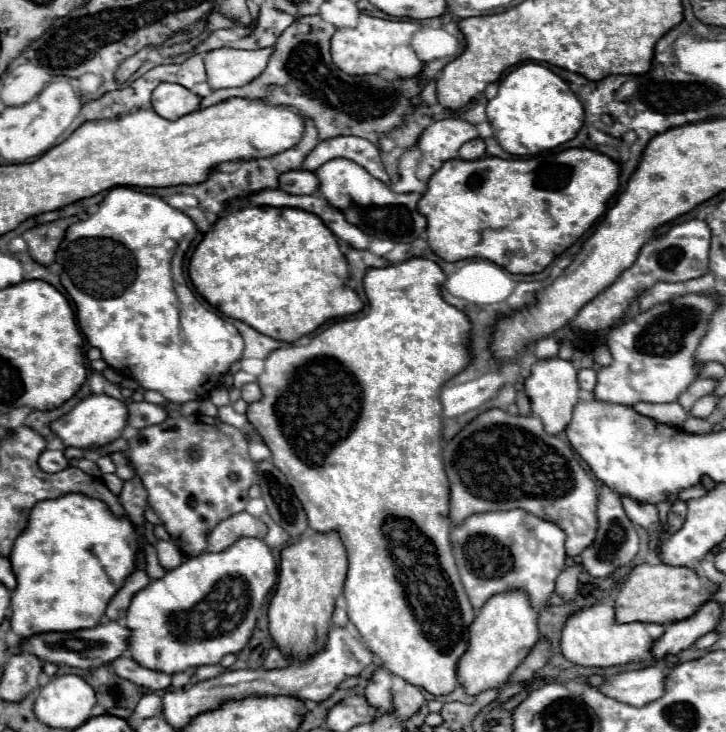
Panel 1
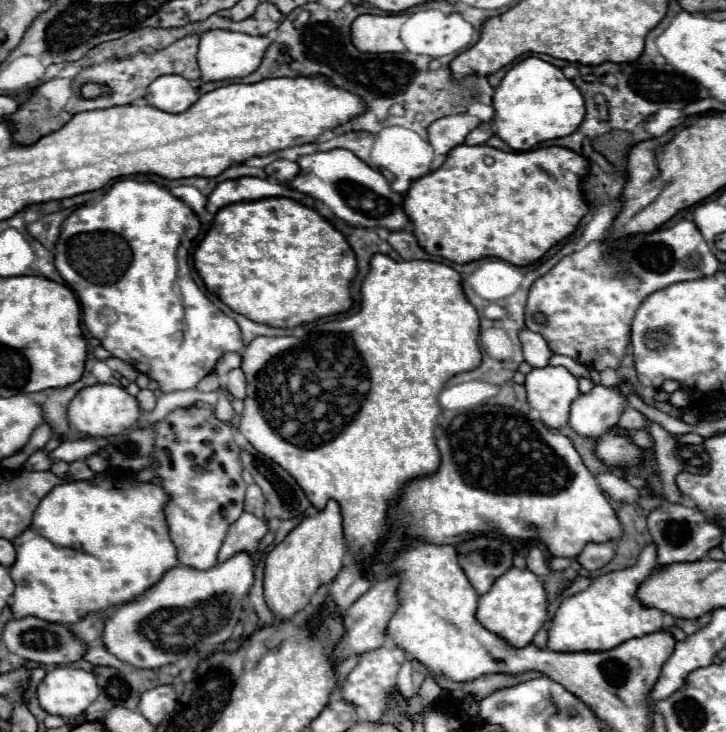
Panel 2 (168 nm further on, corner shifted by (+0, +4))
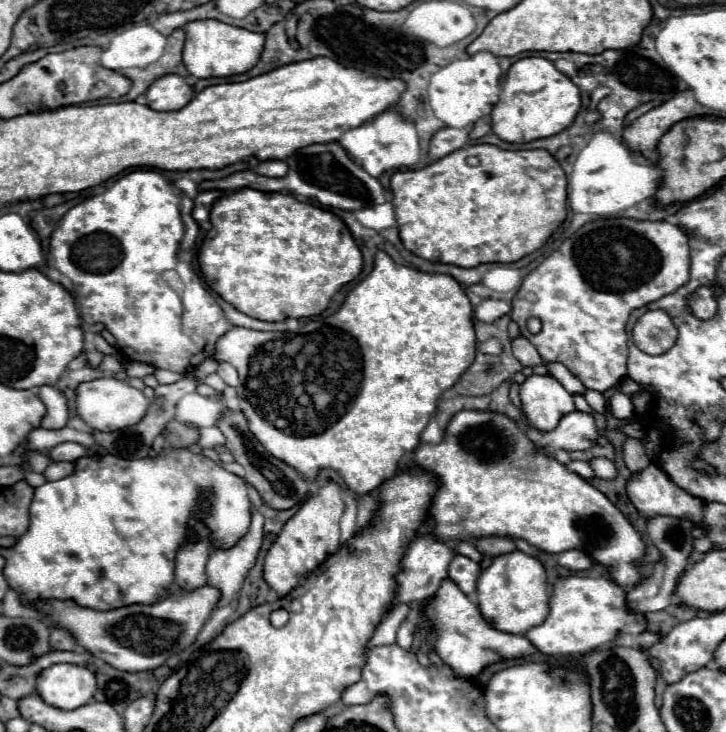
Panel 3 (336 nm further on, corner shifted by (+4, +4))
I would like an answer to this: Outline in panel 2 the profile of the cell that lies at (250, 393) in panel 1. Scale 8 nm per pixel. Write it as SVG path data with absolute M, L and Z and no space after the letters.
M235 368L227 374L225 378L227 382L227 388L229 388L229 394L233 398L245 398L247 396L247 378L245 378L245 372L241 368Z

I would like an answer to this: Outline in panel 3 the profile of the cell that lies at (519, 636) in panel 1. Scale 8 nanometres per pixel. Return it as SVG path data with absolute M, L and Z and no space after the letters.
M521 550L495 556L491 566L479 576L477 600L483 618L493 628L511 634L523 634L529 630L529 626L535 626L541 622L541 618L545 618L545 614L549 614L547 574L543 564Z

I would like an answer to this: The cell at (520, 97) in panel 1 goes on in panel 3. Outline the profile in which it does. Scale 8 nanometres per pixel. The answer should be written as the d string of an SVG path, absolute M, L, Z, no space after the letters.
M527 56L517 60L505 78L501 98L493 106L493 132L505 142L531 142L563 132L571 126L581 106L579 88L559 72L553 62L541 56Z

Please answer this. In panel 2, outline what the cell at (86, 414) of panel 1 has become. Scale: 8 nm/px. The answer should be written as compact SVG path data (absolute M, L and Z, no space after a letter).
M95 384L83 388L69 404L67 410L67 422L73 430L77 430L81 436L89 438L111 438L119 436L125 430L133 428L135 422L139 420L141 410L137 406L137 400L127 394L125 388L113 386L113 384Z

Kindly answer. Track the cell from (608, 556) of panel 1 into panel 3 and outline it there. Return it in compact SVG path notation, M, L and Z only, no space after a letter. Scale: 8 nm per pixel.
M567 550L567 552L561 552L559 554L559 560L557 560L561 566L565 566L567 570L571 572L581 572L581 570L587 570L593 566L593 562L579 550Z

